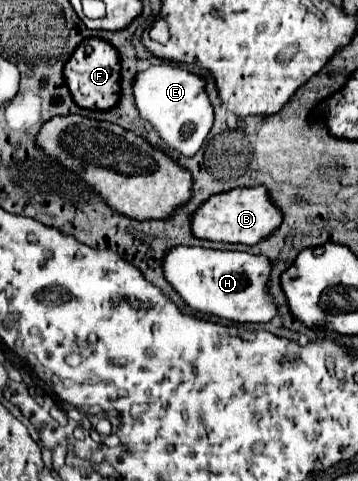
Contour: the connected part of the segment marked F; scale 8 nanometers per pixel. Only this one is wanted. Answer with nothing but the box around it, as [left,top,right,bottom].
[64,37,122,111]

